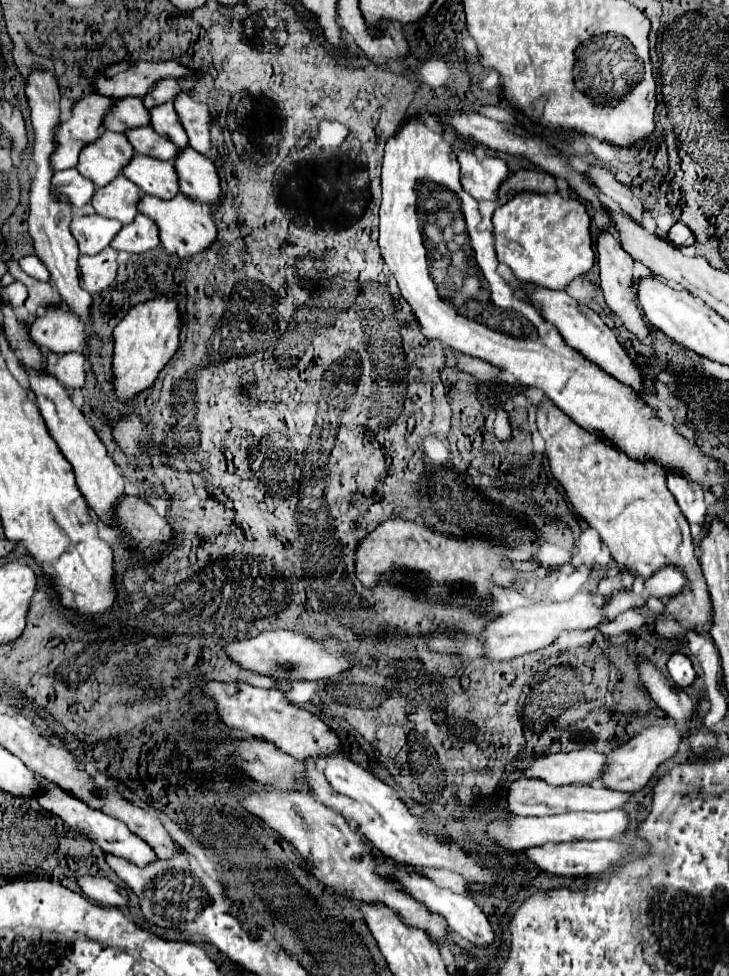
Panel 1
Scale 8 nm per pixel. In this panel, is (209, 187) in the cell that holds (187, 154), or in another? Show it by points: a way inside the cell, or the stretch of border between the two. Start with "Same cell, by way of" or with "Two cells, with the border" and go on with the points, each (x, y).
Same cell, by way of (196, 171)

